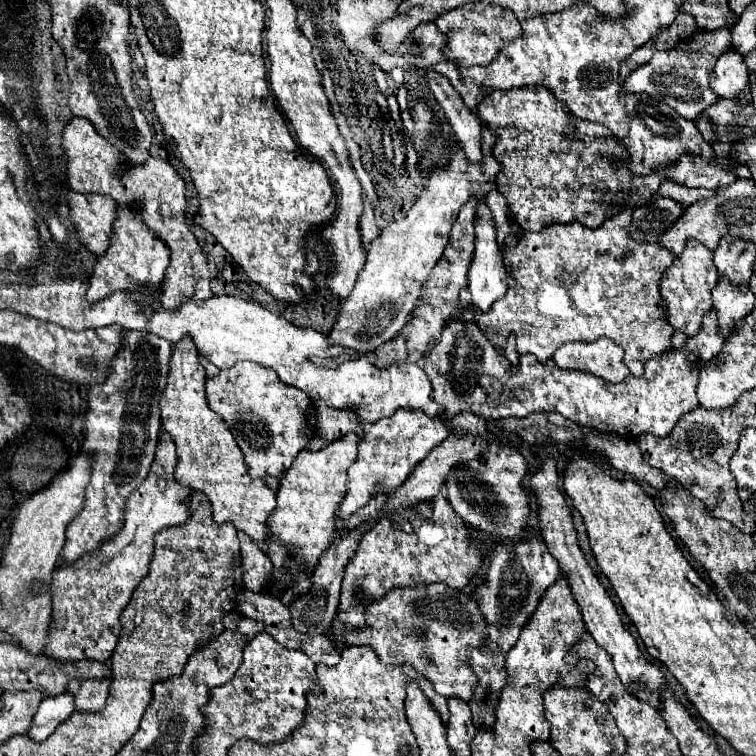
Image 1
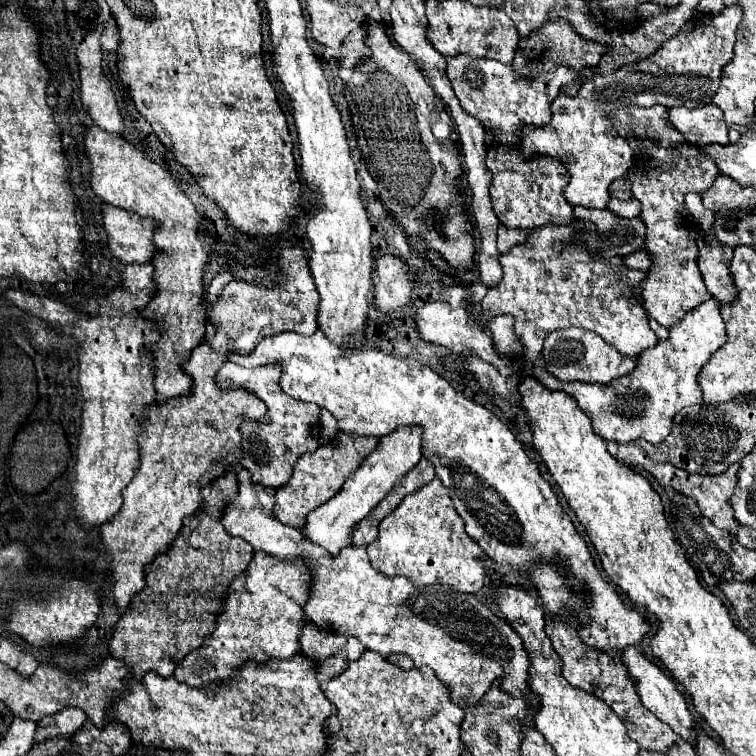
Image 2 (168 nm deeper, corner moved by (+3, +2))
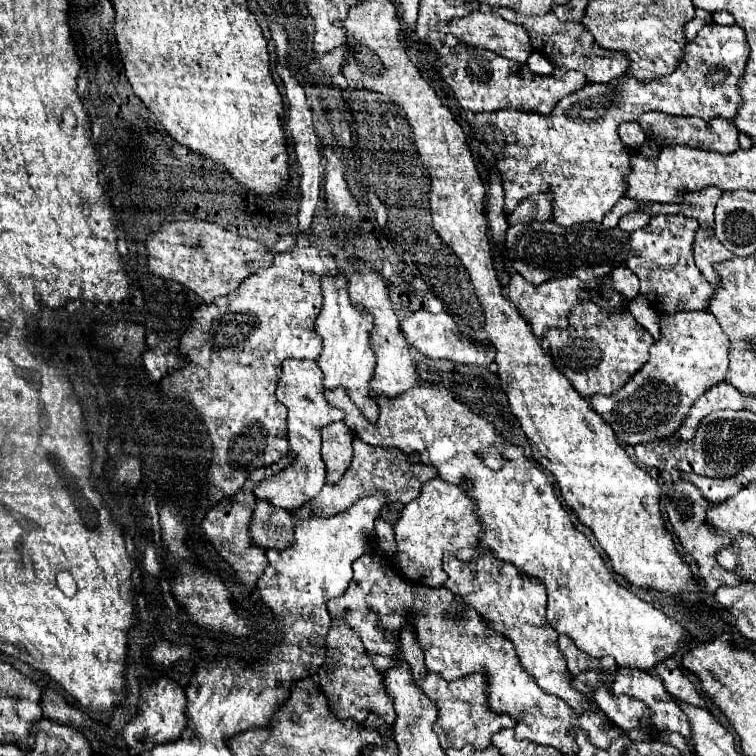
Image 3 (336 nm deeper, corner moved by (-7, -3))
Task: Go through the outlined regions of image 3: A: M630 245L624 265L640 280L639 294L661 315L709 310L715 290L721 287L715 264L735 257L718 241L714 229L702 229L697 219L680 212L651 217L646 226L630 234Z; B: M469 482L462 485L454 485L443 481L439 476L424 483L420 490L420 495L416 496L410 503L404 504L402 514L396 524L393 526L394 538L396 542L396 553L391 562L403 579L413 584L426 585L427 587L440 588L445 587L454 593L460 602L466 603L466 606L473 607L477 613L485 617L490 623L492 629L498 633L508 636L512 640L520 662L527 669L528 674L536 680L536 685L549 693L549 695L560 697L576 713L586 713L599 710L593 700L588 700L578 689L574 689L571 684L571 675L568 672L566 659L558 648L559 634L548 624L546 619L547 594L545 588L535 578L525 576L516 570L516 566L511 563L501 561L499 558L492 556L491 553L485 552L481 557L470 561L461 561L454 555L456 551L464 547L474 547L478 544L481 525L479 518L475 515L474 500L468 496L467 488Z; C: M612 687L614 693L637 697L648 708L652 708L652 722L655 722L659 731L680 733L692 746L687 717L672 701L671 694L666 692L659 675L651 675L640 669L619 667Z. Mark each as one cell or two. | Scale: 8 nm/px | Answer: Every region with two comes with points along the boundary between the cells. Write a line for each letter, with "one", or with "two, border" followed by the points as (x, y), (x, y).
A: two, border (700, 228), (695, 232), (693, 238), (692, 256), (695, 266), (714, 290)
B: two, border (453, 554), (447, 551), (442, 558), (443, 571), (447, 575), (443, 586)
C: one

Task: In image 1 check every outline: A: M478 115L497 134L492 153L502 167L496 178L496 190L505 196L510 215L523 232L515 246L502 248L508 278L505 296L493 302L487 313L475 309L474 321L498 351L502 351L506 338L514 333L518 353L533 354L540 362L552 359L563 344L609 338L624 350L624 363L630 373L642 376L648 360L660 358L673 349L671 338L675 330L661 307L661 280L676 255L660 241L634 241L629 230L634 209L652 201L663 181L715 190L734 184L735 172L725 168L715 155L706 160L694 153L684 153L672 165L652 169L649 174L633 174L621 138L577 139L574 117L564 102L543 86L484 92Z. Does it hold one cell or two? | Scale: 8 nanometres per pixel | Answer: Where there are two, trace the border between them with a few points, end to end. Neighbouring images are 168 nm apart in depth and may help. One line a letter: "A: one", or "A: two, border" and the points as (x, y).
A: two, border (633, 209), (625, 208), (595, 227), (573, 220), (556, 222), (539, 231), (523, 231)

